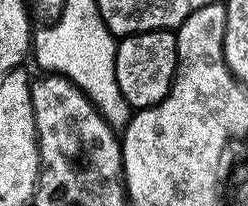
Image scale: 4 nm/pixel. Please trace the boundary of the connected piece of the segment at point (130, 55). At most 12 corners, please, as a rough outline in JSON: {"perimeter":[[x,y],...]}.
{"perimeter":[[177,35],[117,41],[116,82],[131,109],[156,106],[176,74]]}

